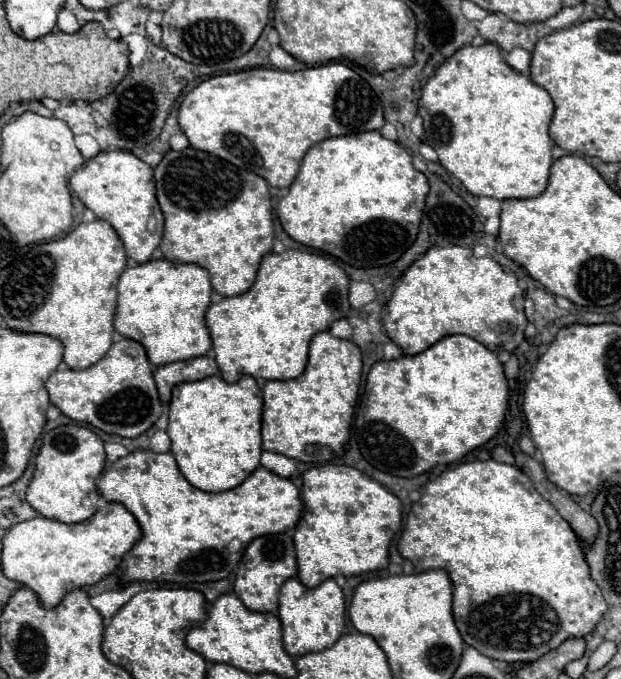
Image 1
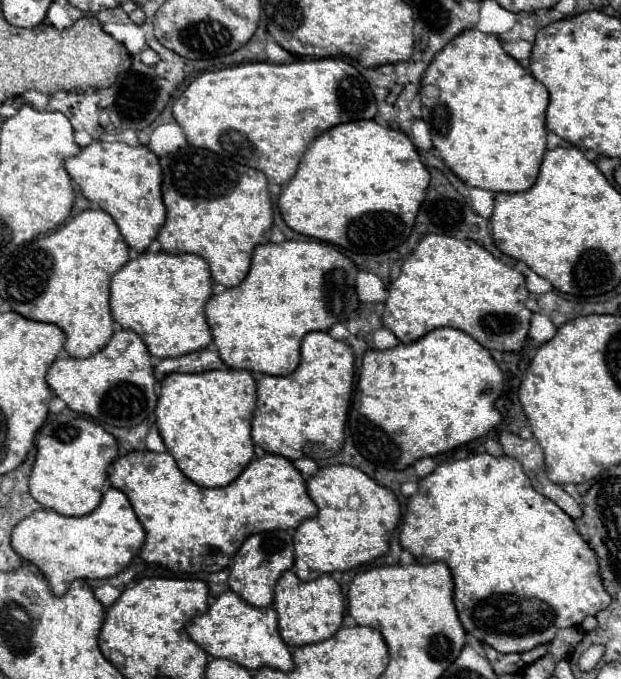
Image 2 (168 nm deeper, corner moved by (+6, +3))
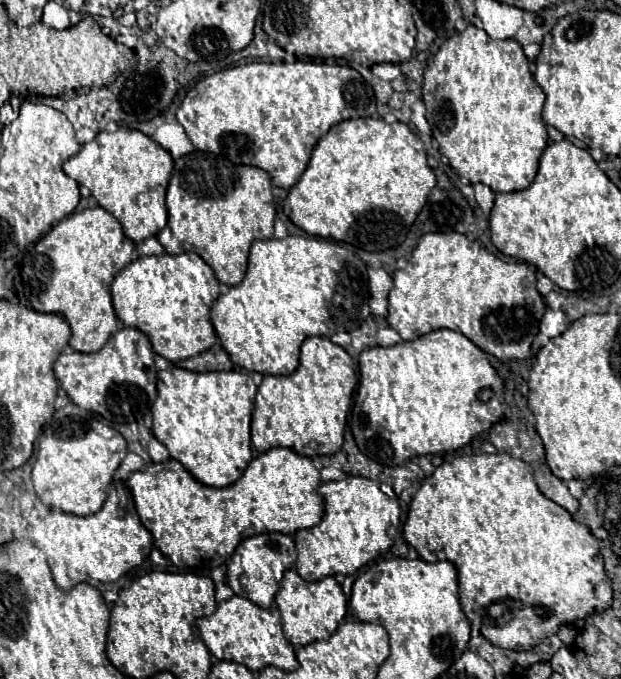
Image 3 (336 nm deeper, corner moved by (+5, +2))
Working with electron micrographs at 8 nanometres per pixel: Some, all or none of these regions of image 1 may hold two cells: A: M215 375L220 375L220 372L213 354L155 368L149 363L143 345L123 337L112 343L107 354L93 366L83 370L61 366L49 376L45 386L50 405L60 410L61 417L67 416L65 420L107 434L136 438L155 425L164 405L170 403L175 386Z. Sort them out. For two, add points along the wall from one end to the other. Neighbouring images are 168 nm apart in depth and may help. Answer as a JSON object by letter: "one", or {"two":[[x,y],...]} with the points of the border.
{"A":{"two":[[155,368],[152,376],[158,398],[163,405]]}}

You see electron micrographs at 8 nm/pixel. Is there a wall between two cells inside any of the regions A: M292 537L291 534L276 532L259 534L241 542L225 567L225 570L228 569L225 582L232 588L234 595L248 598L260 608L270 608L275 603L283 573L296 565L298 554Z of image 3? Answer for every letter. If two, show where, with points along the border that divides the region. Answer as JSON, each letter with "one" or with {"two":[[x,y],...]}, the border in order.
{"A":"one"}

